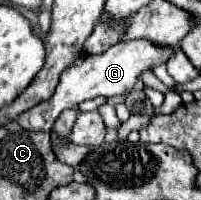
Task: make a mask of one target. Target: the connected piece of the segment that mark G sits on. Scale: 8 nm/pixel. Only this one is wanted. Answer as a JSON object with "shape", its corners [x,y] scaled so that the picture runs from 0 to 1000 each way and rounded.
{"shape":[[[617,200],[617,210],[547,230],[517,270],[408,280],[348,340],[328,340],[328,360],[308,360],[299,420],[279,430],[269,480],[249,480],[249,500],[219,500],[219,510],[179,520],[169,540],[109,560],[90,610],[129,650],[249,660],[318,540],[378,540],[408,500],[448,500],[478,480],[547,490],[577,470],[627,470],[667,440],[667,420],[706,380],[706,360],[756,350],[766,320],[816,320],[826,300],[846,300],[856,270],[866,270],[866,240],[766,240],[766,220],[726,220],[726,200]]]}

